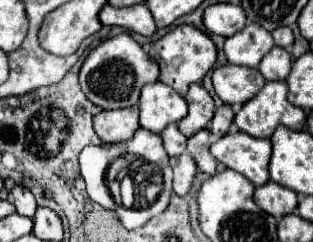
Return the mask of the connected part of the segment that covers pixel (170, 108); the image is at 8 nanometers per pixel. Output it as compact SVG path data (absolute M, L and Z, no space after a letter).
M152 83L140 93L140 127L160 133L166 125L186 117L186 101L164 83Z

